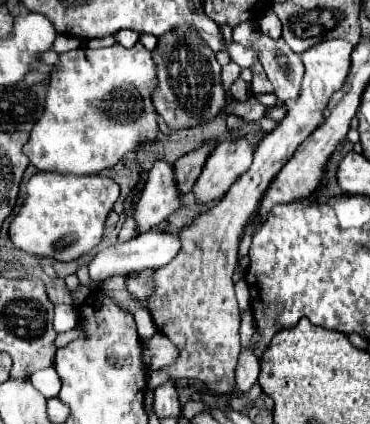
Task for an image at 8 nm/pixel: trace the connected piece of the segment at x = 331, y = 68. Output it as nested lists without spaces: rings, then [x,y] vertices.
[[[329,39],[329,41],[321,41],[317,45],[313,45],[311,49],[307,49],[301,59],[305,65],[305,77],[303,77],[303,87],[301,87],[301,95],[295,101],[287,101],[287,117],[279,123],[279,127],[275,131],[271,131],[269,135],[265,135],[261,139],[261,143],[257,145],[255,153],[253,153],[253,163],[251,167],[237,177],[237,181],[231,185],[231,189],[223,195],[223,199],[209,209],[207,213],[203,213],[199,219],[195,219],[191,225],[187,225],[181,231],[181,241],[183,241],[183,249],[181,253],[165,267],[155,271],[155,291],[149,297],[149,313],[157,325],[157,329],[161,333],[165,333],[181,351],[179,359],[169,365],[163,367],[159,371],[149,371],[147,377],[147,385],[149,389],[159,387],[165,379],[181,379],[181,377],[195,377],[201,379],[211,391],[215,393],[235,393],[235,365],[237,365],[237,357],[241,351],[241,343],[239,343],[239,307],[237,307],[237,299],[235,299],[235,291],[233,291],[233,273],[237,267],[237,249],[239,249],[239,241],[241,241],[241,233],[249,221],[249,217],[255,213],[265,189],[269,187],[269,183],[273,181],[273,177],[281,171],[281,167],[293,157],[295,149],[317,129],[317,125],[321,125],[323,119],[323,111],[327,107],[329,97],[341,89],[349,67],[351,67],[351,51],[353,45],[349,41],[343,39]]]

